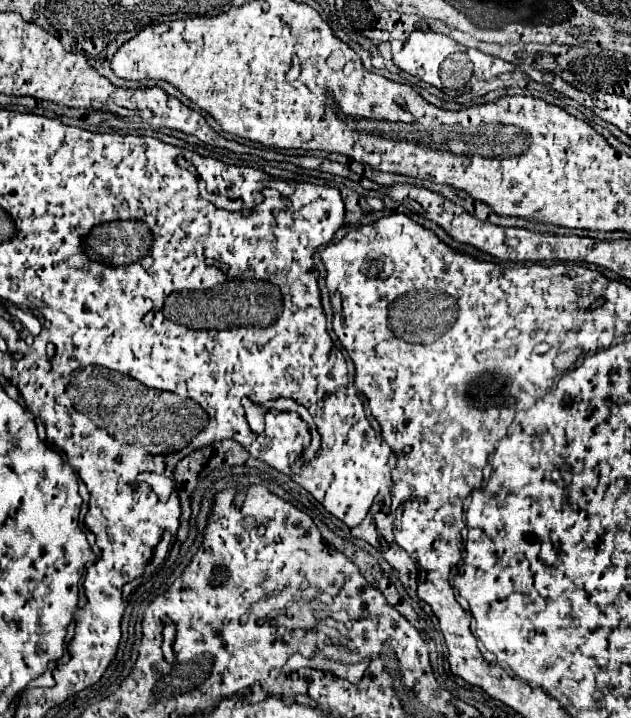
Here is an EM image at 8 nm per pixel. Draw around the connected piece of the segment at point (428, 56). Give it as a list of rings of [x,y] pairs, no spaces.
[[[412,31],[400,53],[394,53],[394,63],[406,73],[434,85],[442,87],[438,67],[440,63],[456,51],[468,51],[454,39],[432,31]]]

